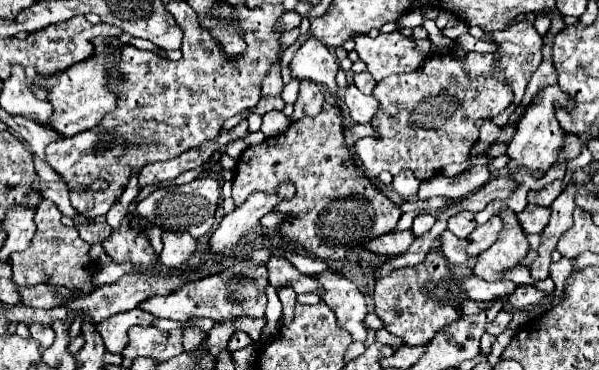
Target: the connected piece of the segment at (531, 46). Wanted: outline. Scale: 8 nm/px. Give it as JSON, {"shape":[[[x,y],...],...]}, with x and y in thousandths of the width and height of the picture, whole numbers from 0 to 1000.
{"shape":[[[865,57],[861,68],[851,68],[838,84],[825,84],[818,95],[821,116],[835,127],[825,143],[825,159],[841,186],[841,219],[858,246],[855,284],[865,284],[888,197],[905,165],[905,100],[881,57]]]}

